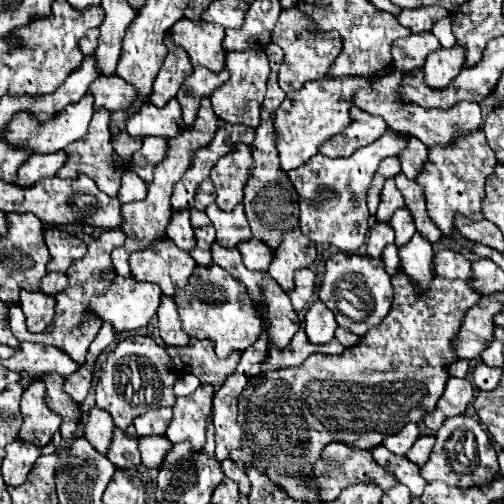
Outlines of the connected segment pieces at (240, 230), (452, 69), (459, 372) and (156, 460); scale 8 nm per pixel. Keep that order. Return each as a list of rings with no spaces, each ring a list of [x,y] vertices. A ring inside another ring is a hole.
[[[210,204],[206,208],[206,214],[212,220],[212,226],[216,228],[216,240],[218,240],[218,244],[222,244],[224,248],[232,248],[240,240],[252,238],[242,204],[234,206],[234,210],[230,210],[230,212],[224,212],[216,204]]]
[[[458,42],[452,48],[440,48],[432,52],[424,64],[426,84],[432,88],[446,88],[458,76],[464,62],[466,52]]]
[[[458,360],[452,362],[450,366],[446,366],[446,372],[448,372],[448,376],[454,376],[454,378],[465,378],[468,374],[469,368],[469,360]]]
[[[142,436],[138,440],[138,450],[146,468],[158,468],[164,462],[168,448],[172,448],[172,442],[166,436]]]

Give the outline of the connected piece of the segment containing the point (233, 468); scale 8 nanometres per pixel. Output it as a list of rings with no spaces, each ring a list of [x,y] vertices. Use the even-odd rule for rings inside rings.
[[[230,458],[222,460],[220,464],[222,464],[222,468],[224,468],[224,474],[226,474],[228,478],[232,478],[232,480],[240,486],[240,494],[242,494],[242,498],[246,498],[248,488],[250,488],[250,480],[248,480],[244,468],[242,468],[240,464],[236,464],[234,460],[230,460]]]

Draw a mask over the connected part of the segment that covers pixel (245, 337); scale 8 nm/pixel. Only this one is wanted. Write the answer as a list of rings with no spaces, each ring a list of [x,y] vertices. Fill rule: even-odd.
[[[218,264],[198,266],[190,278],[186,288],[176,288],[174,302],[178,306],[182,328],[190,338],[208,338],[216,344],[216,350],[222,354],[230,354],[234,350],[244,350],[256,342],[260,334],[262,318],[256,312],[252,298],[248,296],[244,284],[232,278]]]

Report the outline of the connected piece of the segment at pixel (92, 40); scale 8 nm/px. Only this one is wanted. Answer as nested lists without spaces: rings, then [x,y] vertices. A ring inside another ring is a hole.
[[[94,28],[88,30],[88,32],[86,32],[86,36],[80,40],[79,48],[84,56],[88,56],[88,54],[94,54],[96,45],[98,45],[98,36],[100,36],[100,32],[98,28]]]

